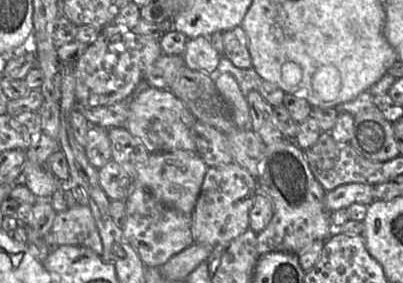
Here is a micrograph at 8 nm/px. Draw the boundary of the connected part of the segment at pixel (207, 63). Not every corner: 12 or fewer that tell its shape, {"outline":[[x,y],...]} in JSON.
{"outline":[[208,37],[189,39],[185,65],[216,75],[221,55]]}

